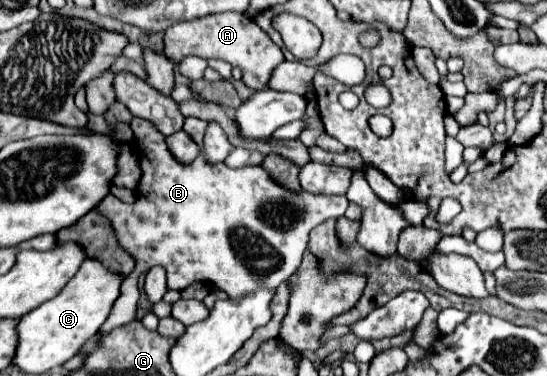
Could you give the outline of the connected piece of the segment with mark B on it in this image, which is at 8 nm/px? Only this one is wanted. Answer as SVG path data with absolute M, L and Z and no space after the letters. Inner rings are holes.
M134 117L130 127L136 135L142 167L138 199L128 205L110 193L96 209L112 221L120 245L136 257L136 269L124 279L120 296L97 335L106 335L135 319L140 298L138 275L146 273L152 265L166 267L168 289L176 291L184 291L196 281L216 285L230 299L244 297L258 287L276 289L298 269L308 245L308 233L326 219L342 217L348 207L346 197L284 189L268 177L262 165L230 169L224 163L210 165L200 157L184 165L172 157L162 133L156 133L152 123ZM272 203L288 203L296 209L296 217L286 231L276 229L264 217L266 205ZM270 255L280 255L280 261L276 265L262 263Z

